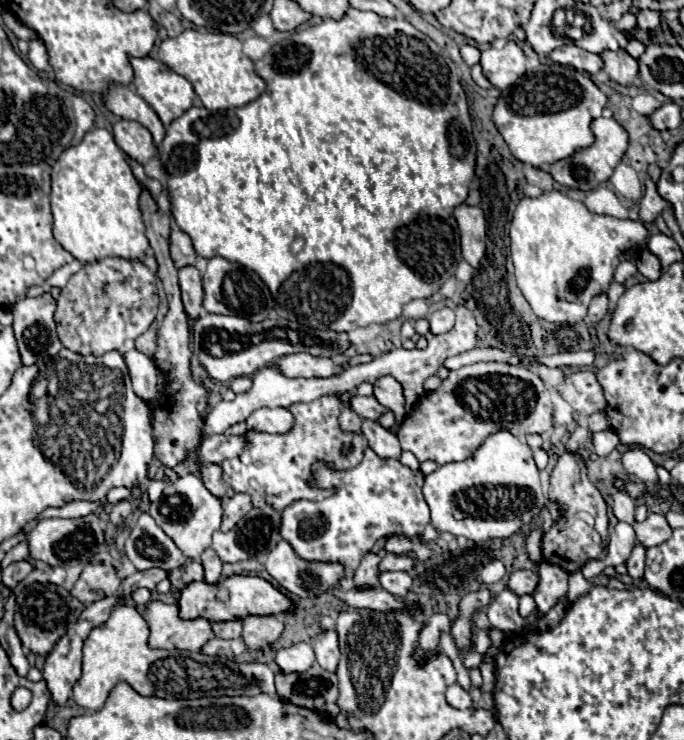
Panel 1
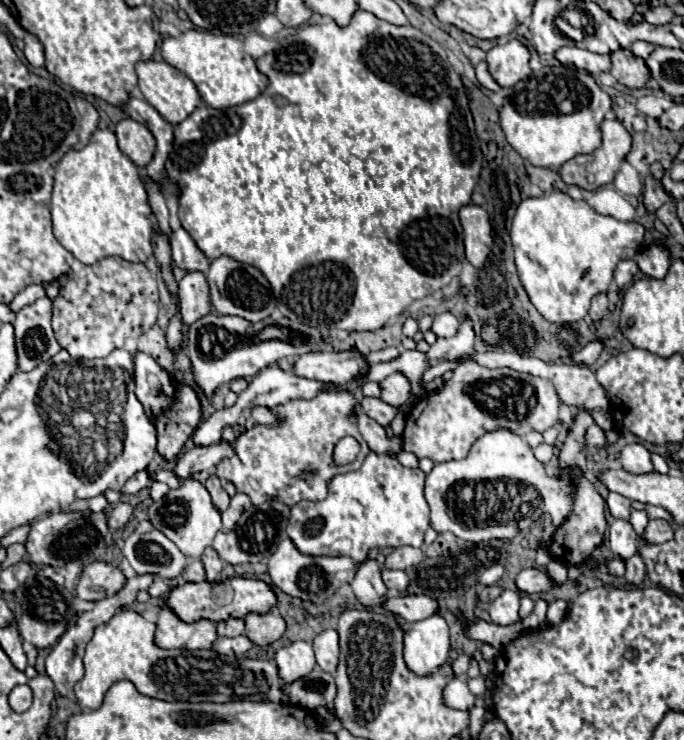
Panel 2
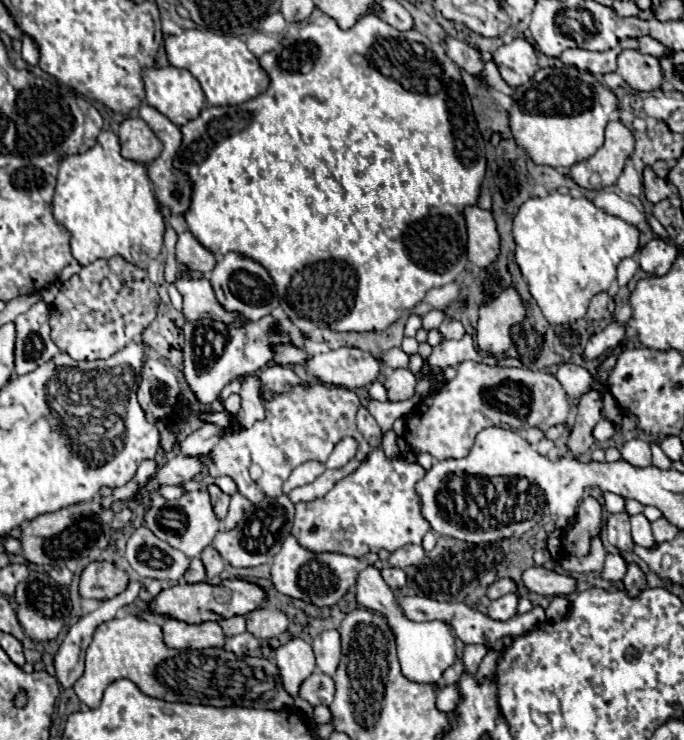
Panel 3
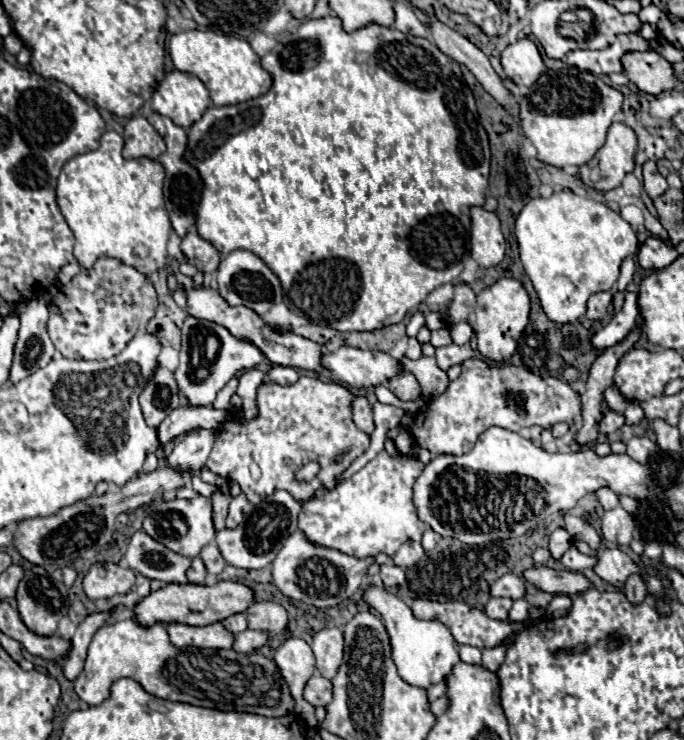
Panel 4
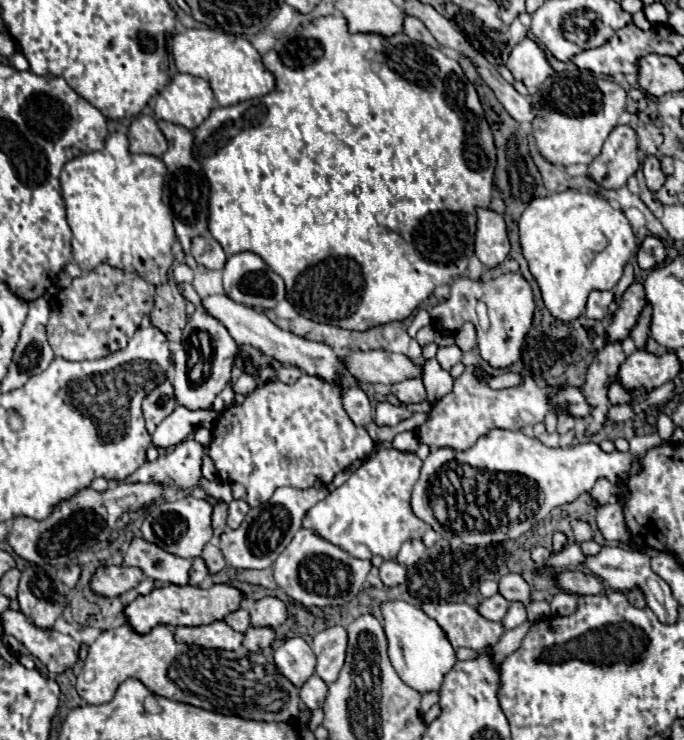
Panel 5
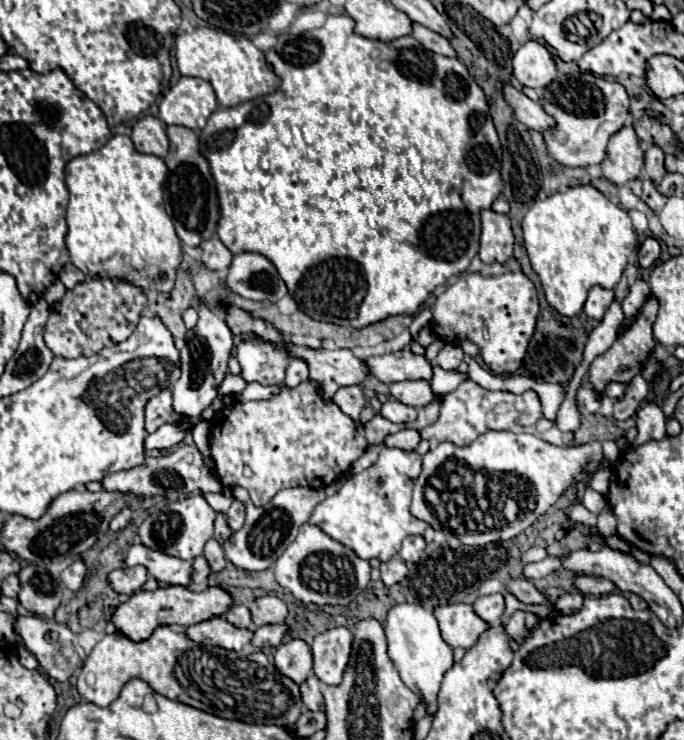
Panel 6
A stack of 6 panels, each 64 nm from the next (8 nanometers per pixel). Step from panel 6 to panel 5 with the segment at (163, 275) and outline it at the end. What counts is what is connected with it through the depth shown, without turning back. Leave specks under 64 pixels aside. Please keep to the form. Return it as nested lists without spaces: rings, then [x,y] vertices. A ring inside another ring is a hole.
[[[114,132],[108,136],[102,150],[72,158],[62,168],[60,184],[66,202],[68,226],[72,230],[72,256],[84,272],[92,272],[96,266],[106,262],[124,272],[134,272],[154,286],[162,286],[168,282],[168,274],[174,264],[172,246],[176,242],[172,212],[162,201],[167,168],[160,158],[148,154],[132,154],[128,146],[130,144],[126,134]]]

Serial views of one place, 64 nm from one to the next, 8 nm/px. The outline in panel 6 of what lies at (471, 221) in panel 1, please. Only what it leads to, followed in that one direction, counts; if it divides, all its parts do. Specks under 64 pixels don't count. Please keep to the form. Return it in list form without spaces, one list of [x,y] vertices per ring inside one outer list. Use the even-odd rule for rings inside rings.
[[[494,210],[482,212],[482,236],[480,236],[480,258],[484,264],[506,262],[514,252],[514,232],[508,216]]]

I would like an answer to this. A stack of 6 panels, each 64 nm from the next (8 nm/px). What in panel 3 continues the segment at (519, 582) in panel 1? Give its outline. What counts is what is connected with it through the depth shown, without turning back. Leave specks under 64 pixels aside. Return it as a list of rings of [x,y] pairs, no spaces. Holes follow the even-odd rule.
[[[532,566],[522,574],[522,582],[536,594],[544,596],[566,596],[576,590],[576,578],[560,574],[542,566]]]

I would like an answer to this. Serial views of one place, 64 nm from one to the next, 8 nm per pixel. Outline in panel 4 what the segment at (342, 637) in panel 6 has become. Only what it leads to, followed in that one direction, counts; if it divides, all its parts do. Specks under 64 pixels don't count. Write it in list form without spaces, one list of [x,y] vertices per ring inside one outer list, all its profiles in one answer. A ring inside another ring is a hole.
[[[326,628],[314,634],[312,650],[316,656],[316,668],[318,672],[332,680],[342,664],[344,656],[344,632],[340,628]]]

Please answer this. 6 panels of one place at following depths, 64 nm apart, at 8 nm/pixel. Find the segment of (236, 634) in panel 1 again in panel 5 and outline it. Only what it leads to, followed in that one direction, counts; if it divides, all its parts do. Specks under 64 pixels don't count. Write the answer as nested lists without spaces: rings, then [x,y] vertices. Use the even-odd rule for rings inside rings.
[[[238,608],[238,610],[230,612],[230,614],[224,618],[224,622],[226,622],[228,626],[232,626],[234,630],[238,630],[238,632],[246,632],[246,630],[252,626],[250,614],[248,614],[248,610],[244,610],[244,608]]]

